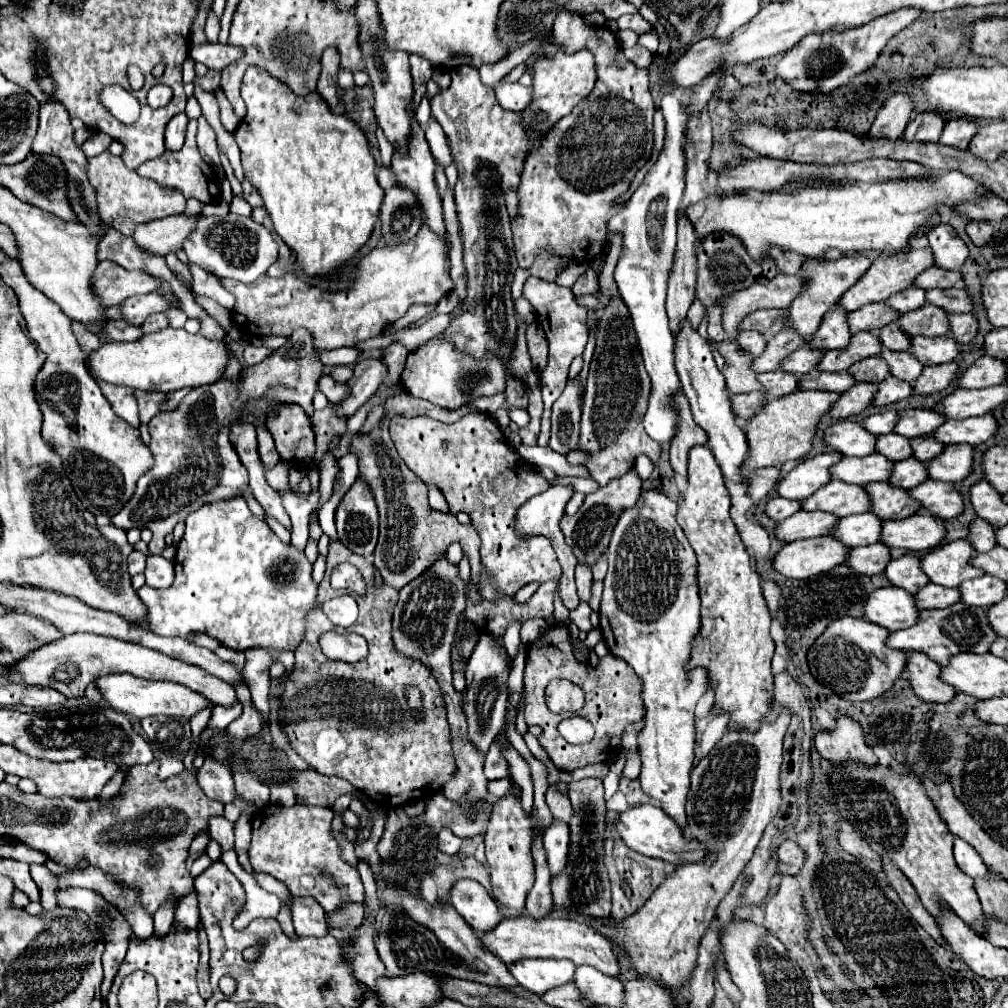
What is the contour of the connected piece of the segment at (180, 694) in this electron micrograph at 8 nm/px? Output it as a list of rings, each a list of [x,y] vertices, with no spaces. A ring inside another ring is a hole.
[[[112,673],[94,679],[94,685],[100,689],[102,699],[116,711],[126,713],[136,719],[152,717],[152,715],[168,715],[168,717],[192,717],[200,709],[208,705],[208,699],[200,693],[184,685],[176,685],[170,681],[148,681],[140,677],[132,677],[130,673]]]

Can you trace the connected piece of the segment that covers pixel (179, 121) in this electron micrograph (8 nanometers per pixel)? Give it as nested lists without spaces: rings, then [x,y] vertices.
[[[178,113],[168,121],[166,127],[166,149],[176,151],[182,147],[184,143],[184,133],[186,133],[186,125],[188,125],[188,117],[186,113]]]

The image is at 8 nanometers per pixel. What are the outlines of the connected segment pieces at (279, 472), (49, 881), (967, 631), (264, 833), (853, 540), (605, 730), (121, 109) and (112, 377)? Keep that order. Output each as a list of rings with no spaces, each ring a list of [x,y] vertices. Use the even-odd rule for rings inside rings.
[[[282,461],[272,469],[272,471],[266,471],[266,481],[276,489],[276,491],[288,491],[288,493],[294,493],[288,485],[288,473],[290,469],[286,465],[282,465]]]
[[[30,865],[30,875],[34,883],[40,887],[40,905],[44,911],[56,909],[56,879],[46,865]]]
[[[954,603],[944,609],[930,609],[920,611],[920,621],[912,629],[896,631],[888,637],[888,645],[892,649],[902,651],[920,651],[932,657],[940,665],[948,665],[948,657],[954,657],[956,653],[988,653],[990,645],[996,641],[996,633],[992,633],[992,627],[988,625],[988,609],[986,607],[972,607]]]
[[[268,805],[266,811],[260,811],[258,817],[252,819],[252,843],[250,843],[250,863],[256,871],[270,873],[278,881],[282,881],[292,895],[296,897],[314,897],[326,913],[338,911],[346,901],[364,901],[364,887],[356,869],[352,869],[346,861],[338,855],[336,839],[332,837],[332,823],[334,813],[326,807],[312,807],[312,805]]]
[[[872,511],[852,517],[842,517],[832,531],[832,535],[848,547],[878,543],[880,533],[882,533],[882,519],[876,517],[876,513]]]
[[[556,623],[556,625],[550,625],[548,631],[552,631],[552,633],[544,633],[544,635],[552,635],[552,637],[536,639],[534,643],[528,645],[528,653],[526,653],[526,671],[524,671],[524,685],[526,685],[524,719],[526,719],[526,725],[542,727],[544,735],[540,737],[540,745],[548,751],[552,763],[556,767],[560,767],[560,771],[576,771],[576,769],[592,765],[592,763],[608,763],[614,759],[612,739],[616,737],[616,755],[618,755],[620,733],[624,731],[624,727],[632,725],[636,721],[642,721],[646,715],[644,701],[640,697],[642,681],[640,681],[640,677],[636,677],[632,667],[628,667],[624,661],[616,659],[614,655],[604,657],[604,665],[598,669],[588,667],[582,661],[578,661],[572,651],[572,643],[570,643],[566,625]],[[550,679],[568,679],[584,691],[586,703],[582,707],[580,715],[584,719],[588,719],[596,729],[594,739],[588,745],[570,745],[568,741],[564,741],[558,735],[556,727],[568,715],[556,715],[548,709],[544,691],[546,691],[546,685],[550,683]]]
[[[112,85],[100,93],[100,101],[116,119],[127,125],[134,123],[140,115],[140,104],[126,89]]]
[[[160,329],[156,333],[142,335],[140,341],[130,343],[102,343],[88,355],[88,369],[94,379],[106,383],[172,393],[182,387],[200,387],[214,383],[222,377],[228,361],[228,347],[218,341],[208,341],[200,335],[192,335],[184,329]]]

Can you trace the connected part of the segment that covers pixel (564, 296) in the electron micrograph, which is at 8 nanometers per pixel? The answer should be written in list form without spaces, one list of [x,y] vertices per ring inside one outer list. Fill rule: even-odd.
[[[528,277],[526,279],[524,297],[534,307],[536,319],[538,319],[540,327],[544,329],[548,345],[550,345],[548,365],[540,373],[542,397],[544,397],[544,413],[542,413],[542,429],[540,429],[540,435],[538,435],[538,445],[546,447],[551,435],[552,405],[554,405],[554,402],[566,387],[570,363],[574,361],[574,357],[584,353],[584,347],[586,347],[586,341],[588,341],[588,309],[580,307],[576,303],[576,295],[570,289],[560,287],[556,283],[550,283],[550,281],[544,281],[544,279],[538,279],[538,277]]]

